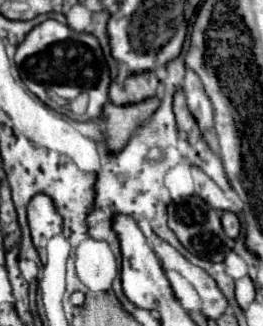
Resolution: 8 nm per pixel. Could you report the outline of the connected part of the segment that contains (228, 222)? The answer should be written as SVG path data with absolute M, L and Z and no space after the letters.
M223 213L221 223L223 223L223 229L225 229L225 233L227 233L229 237L235 239L235 237L241 233L241 223L239 223L239 219L237 219L233 213Z

